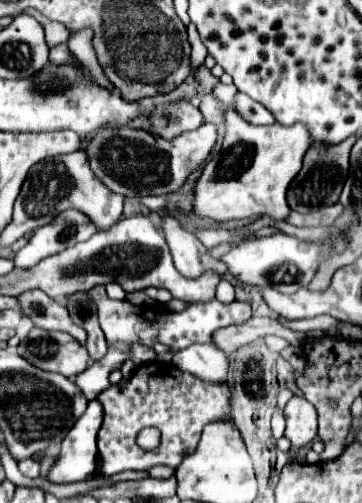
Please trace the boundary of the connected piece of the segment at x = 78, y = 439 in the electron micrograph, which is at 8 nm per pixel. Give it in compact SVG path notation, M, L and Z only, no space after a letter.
M90 401L86 413L76 421L70 433L62 441L60 455L48 473L52 483L74 483L96 479L98 451L96 433L102 425L102 405Z

